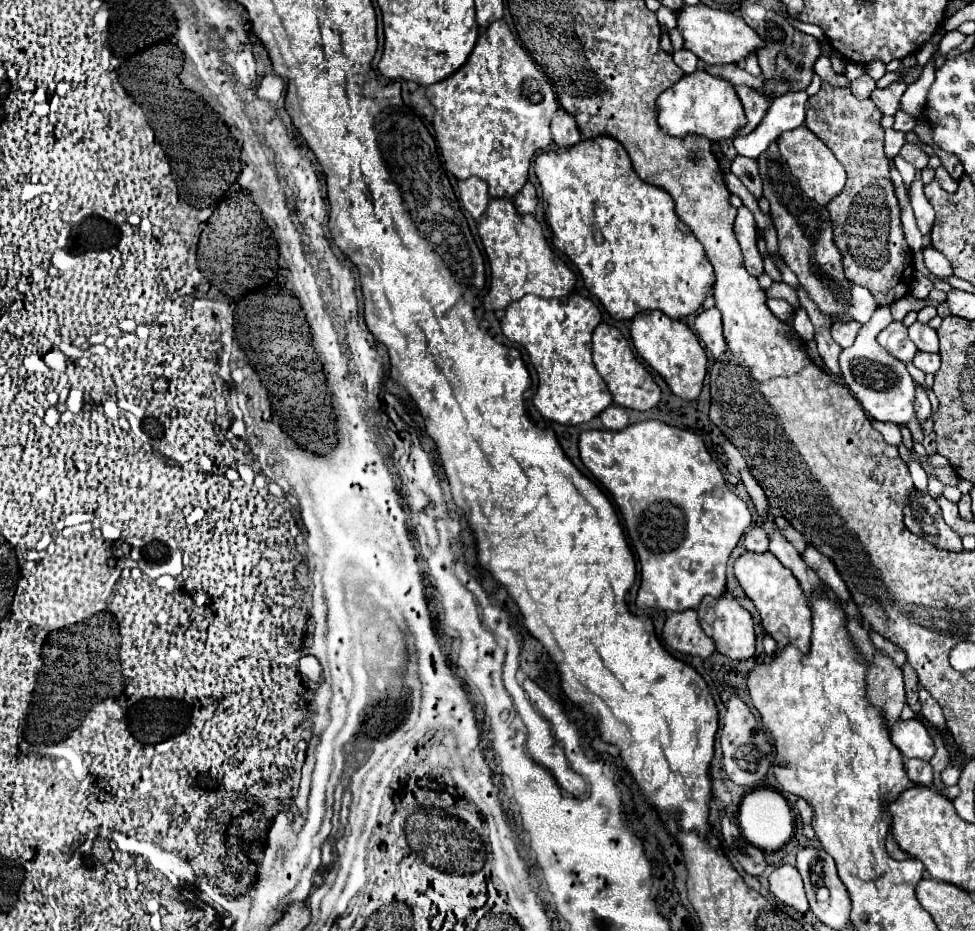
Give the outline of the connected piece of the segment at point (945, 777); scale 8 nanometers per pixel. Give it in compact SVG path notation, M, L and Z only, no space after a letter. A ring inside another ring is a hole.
M947 766L943 772L941 772L941 782L943 786L955 786L959 782L959 768L955 766Z

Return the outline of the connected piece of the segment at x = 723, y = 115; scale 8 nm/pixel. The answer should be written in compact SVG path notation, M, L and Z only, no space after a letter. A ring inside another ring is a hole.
M705 70L687 74L673 88L665 90L657 100L657 108L659 108L657 120L661 130L665 130L669 136L675 138L697 134L697 136L705 136L711 142L721 142L721 140L731 140L737 134L737 130L747 124L735 88L727 80L711 76Z

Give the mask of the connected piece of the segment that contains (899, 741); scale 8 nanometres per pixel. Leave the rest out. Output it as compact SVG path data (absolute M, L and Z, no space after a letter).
M899 718L889 728L889 736L891 736L891 742L901 750L901 754L905 758L921 758L921 760L929 762L931 756L935 754L933 740L917 718L913 718L913 720Z

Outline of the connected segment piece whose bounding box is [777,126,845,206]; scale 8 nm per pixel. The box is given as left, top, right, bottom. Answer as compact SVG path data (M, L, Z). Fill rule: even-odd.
M801 126L801 128L795 128L795 130L783 132L783 136L777 140L777 144L779 144L779 152L785 158L787 166L791 168L793 176L799 180L801 190L811 200L815 200L817 204L825 206L833 196L837 196L843 190L843 184L845 184L845 170L843 170L843 166L833 156L833 152L811 130Z

